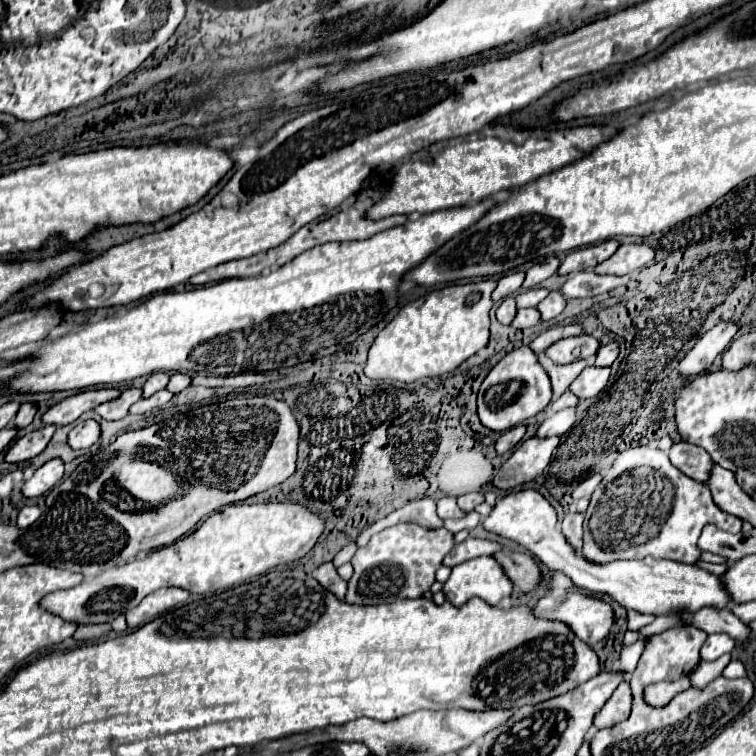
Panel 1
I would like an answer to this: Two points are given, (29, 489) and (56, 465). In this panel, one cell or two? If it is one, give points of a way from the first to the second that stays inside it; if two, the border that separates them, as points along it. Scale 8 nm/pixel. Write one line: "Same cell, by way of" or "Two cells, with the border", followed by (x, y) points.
Same cell, by way of (32, 486)

